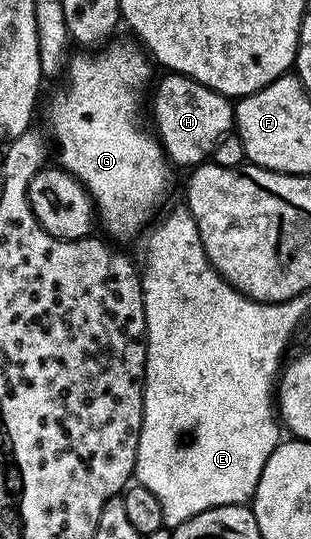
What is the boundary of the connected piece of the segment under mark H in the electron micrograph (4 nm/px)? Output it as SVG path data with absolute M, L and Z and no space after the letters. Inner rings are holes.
M166 74L153 89L154 124L163 152L171 165L178 164L185 170L193 170L205 164L214 155L214 147L220 138L231 135L234 128L234 104L231 97L221 96L216 90L204 86L187 76Z

